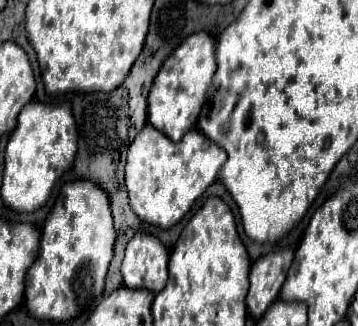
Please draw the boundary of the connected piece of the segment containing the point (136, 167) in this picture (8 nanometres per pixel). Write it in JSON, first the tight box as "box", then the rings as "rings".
{"box":[126,124,226,228],"rings":[[[146,124],[128,150],[126,190],[130,206],[140,220],[158,228],[172,228],[216,180],[224,162],[226,152],[200,130],[190,130],[180,142],[172,142],[160,130]]]}

